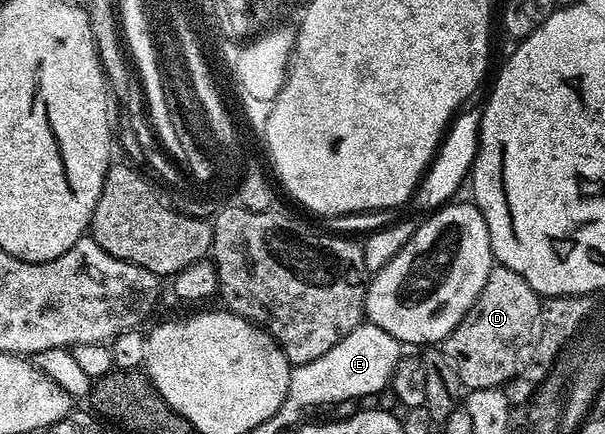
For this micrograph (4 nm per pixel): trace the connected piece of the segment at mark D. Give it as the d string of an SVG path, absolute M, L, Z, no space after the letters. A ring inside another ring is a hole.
M502 265L492 266L478 301L441 344L443 356L453 365L460 384L476 391L503 387L514 380L520 346L536 334L540 308L541 297L525 277Z

